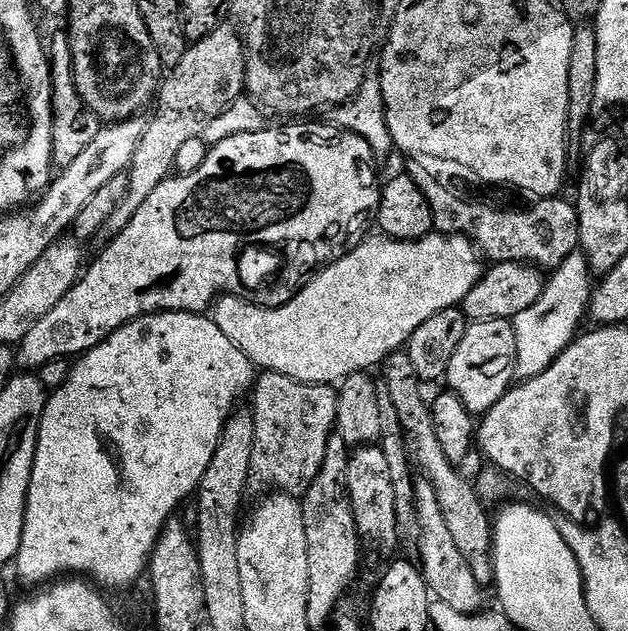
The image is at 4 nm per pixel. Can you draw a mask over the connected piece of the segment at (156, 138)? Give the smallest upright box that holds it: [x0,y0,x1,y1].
[101,23,247,238]

